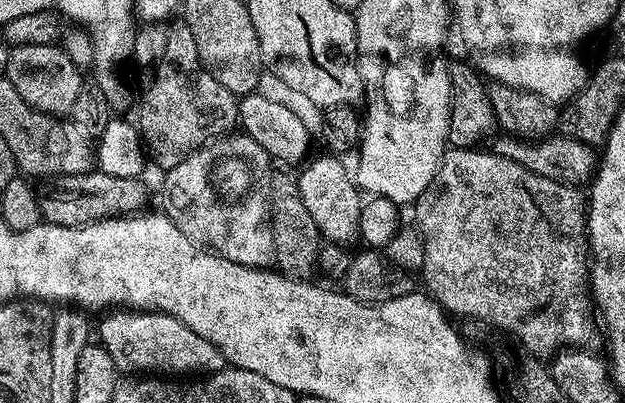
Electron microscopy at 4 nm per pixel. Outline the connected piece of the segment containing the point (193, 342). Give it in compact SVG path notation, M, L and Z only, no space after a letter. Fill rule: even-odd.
M111 312L99 326L98 341L113 356L116 367L123 372L163 372L172 370L172 375L183 376L186 370L203 370L220 365L219 349L207 342L197 332L181 324L171 314L158 312Z

